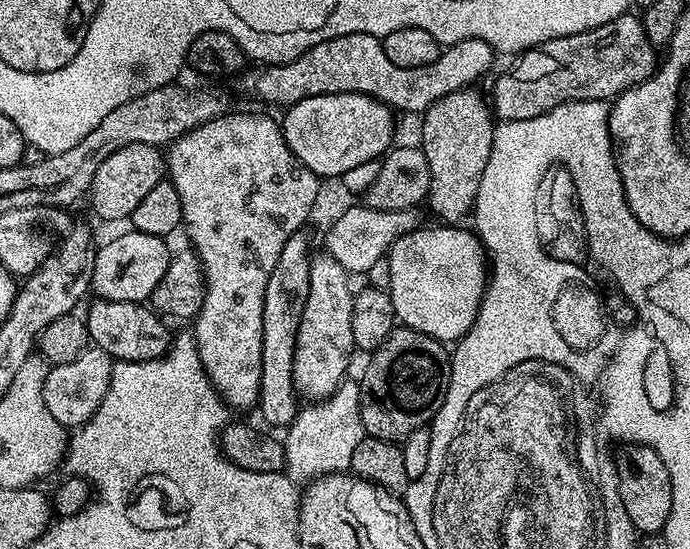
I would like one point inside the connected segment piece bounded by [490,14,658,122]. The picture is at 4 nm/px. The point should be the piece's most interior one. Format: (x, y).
(599, 64)

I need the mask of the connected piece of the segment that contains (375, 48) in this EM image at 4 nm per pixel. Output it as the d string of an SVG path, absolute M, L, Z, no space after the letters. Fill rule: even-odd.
M342 34L342 38L330 38L326 42L318 42L310 50L306 50L297 60L288 64L269 64L261 67L261 72L249 71L243 77L244 84L260 100L268 104L284 104L291 106L302 102L302 98L314 98L318 94L366 94L381 100L389 108L400 112L416 112L423 114L438 98L446 98L446 94L454 94L458 90L475 85L492 68L494 49L478 38L463 40L457 44L449 44L440 53L440 57L430 66L394 66L390 58L386 58L383 39L370 34Z

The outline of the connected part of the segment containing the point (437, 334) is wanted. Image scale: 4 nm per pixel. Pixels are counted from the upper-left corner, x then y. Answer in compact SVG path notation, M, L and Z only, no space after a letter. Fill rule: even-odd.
M427 226L416 228L410 234L398 238L398 242L394 242L386 257L386 265L388 264L386 288L391 295L397 321L403 327L413 328L441 342L455 342L468 333L478 314L490 275L490 265L484 245L475 231L468 229L467 232L464 226L436 227L440 228Z

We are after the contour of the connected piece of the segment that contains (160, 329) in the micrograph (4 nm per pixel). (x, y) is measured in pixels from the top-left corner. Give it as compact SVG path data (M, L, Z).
M93 299L88 308L86 323L88 339L95 347L107 352L113 361L159 360L170 347L170 335L165 321L147 303L118 302Z

